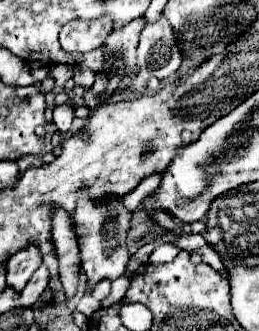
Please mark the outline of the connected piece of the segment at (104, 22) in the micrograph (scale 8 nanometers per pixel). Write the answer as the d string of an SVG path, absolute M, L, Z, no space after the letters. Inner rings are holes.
M101 18L101 20L91 20L91 22L69 22L61 28L59 42L61 48L67 52L91 52L103 44L103 40L111 32L111 20Z

